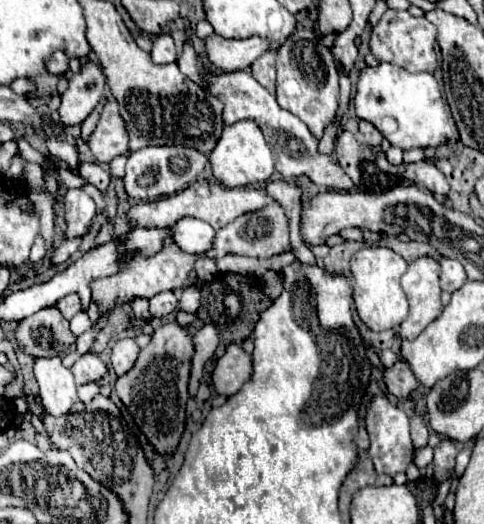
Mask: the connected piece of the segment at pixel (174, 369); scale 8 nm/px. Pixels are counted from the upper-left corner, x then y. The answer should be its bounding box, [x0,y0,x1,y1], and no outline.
[115,319,193,453]

